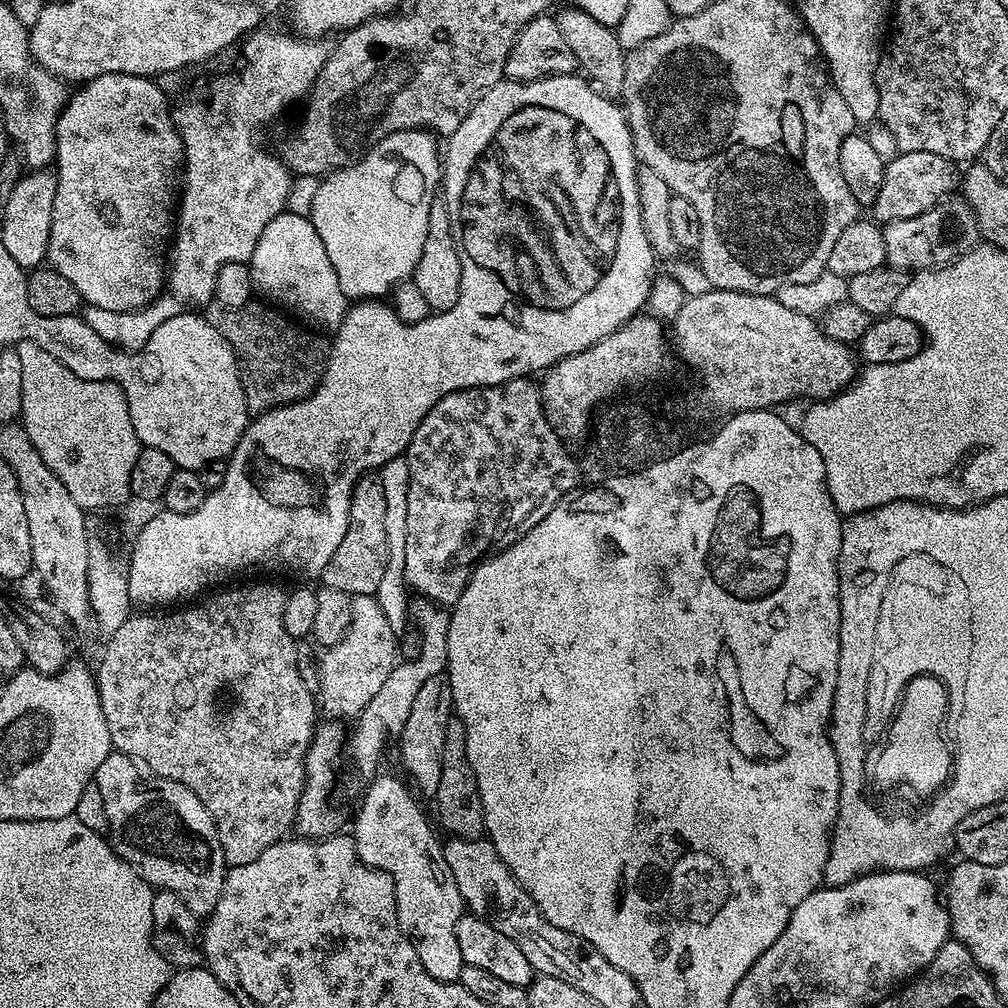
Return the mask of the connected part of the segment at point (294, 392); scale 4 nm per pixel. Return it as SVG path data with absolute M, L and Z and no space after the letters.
M256 303L227 309L224 317L218 320L220 333L236 355L244 401L252 414L269 412L271 408L280 408L283 404L293 404L311 396L320 383L326 363L325 341L323 344L315 331L293 322L275 307Z

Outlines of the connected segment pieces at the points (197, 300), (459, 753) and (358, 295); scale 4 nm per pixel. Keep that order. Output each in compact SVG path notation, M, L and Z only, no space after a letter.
M261 27L243 41L245 64L240 72L214 77L209 84L202 85L197 92L190 93L180 105L172 108L172 120L180 129L184 143L184 162L178 215L174 220L174 239L166 264L166 288L184 306L211 305L216 294L218 270L222 270L226 262L248 264L254 254L254 246L258 246L262 230L266 230L266 222L287 209L293 173L289 172L277 153L275 156L264 149L264 136L260 131L270 127L291 104L298 103L300 99L301 103L311 93L329 49L323 48L319 39L268 27Z
M453 715L446 722L446 738L442 742L442 778L438 778L438 790L434 797L436 816L447 835L461 840L479 840L485 835L482 798L478 794L478 782L466 754L466 730L460 717Z
M422 128L402 130L398 134L390 134L382 138L372 147L366 155L348 164L344 168L337 168L335 172L327 173L321 179L318 192L314 195L313 208L310 215L314 230L318 230L318 238L322 238L322 246L326 246L326 255L330 257L330 266L334 266L334 274L338 274L338 286L342 286L342 294L349 301L359 302L373 298L384 298L393 291L396 285L405 283L415 273L418 266L418 258L422 258L422 246L426 242L426 226L430 226L430 206L437 199L438 189L442 184L442 152L436 149L437 137L433 133Z

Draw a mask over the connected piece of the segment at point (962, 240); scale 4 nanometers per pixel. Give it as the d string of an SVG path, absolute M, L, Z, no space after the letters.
M945 198L930 210L914 214L914 218L883 225L883 230L887 267L905 270L927 270L953 264L963 252L977 247L982 240L974 210L963 198Z

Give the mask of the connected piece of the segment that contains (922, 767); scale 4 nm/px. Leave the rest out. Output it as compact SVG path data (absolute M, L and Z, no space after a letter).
M916 676L904 688L903 698L896 709L896 716L892 720L892 725L888 728L888 735L883 741L884 749L880 752L880 757L875 760L870 768L870 780L880 788L896 788L899 784L905 784L908 788L913 788L922 795L931 797L947 785L954 771L954 752L950 747L950 740L944 737L944 719L948 716L948 699L950 693L942 683L930 676Z

